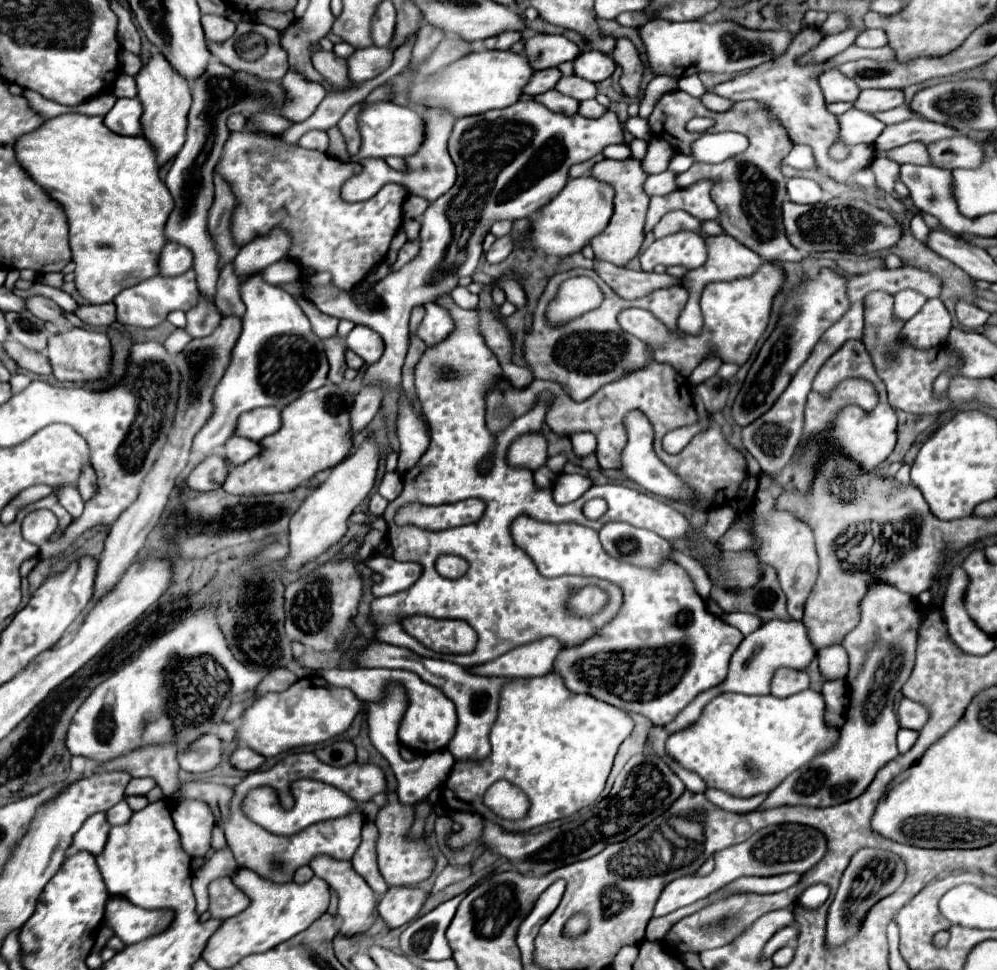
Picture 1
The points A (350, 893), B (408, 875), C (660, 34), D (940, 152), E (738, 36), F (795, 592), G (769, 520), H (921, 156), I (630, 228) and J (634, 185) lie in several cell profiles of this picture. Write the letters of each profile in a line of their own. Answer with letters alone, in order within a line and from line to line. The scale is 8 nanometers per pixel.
A
B
C E
D
F G
H
I J

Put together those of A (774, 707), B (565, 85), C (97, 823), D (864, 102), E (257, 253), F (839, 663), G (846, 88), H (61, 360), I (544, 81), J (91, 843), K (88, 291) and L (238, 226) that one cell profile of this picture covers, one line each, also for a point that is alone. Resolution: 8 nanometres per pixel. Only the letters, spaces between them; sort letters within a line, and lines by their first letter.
A
B
C J
D
E
F
G
H
I
K
L

